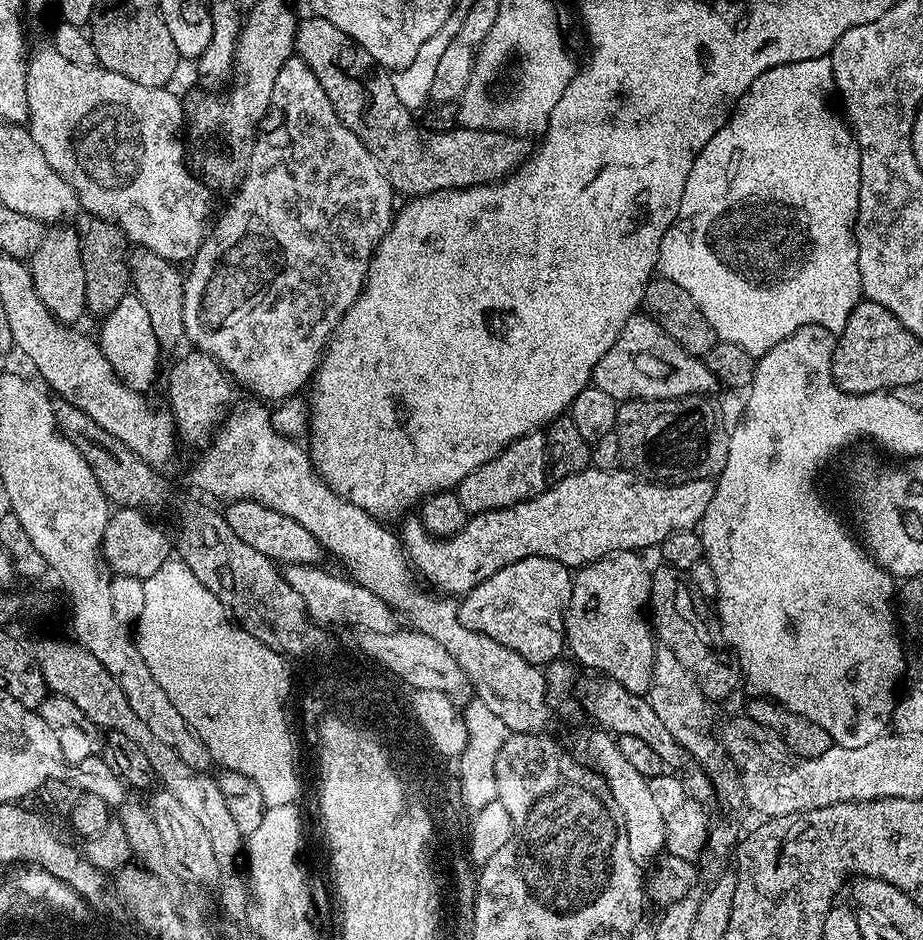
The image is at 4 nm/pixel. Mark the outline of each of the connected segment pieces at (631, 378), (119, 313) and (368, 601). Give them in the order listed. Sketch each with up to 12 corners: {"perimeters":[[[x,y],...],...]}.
{"perimeters":[[[637,314],[592,384],[617,402],[712,394],[715,374]],[[127,294],[98,343],[129,388],[152,384],[162,349],[146,306]],[[292,564],[287,584],[321,626],[394,634],[399,613],[350,578]]]}

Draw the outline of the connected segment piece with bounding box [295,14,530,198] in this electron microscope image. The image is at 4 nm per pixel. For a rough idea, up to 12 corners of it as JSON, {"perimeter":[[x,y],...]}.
{"perimeter":[[334,22],[295,55],[404,198],[495,184],[527,139],[431,132]]}

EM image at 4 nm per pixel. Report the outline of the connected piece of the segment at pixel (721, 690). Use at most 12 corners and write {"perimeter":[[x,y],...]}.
{"perimeter":[[677,568],[651,573],[655,639],[713,702],[742,684],[719,619]]}

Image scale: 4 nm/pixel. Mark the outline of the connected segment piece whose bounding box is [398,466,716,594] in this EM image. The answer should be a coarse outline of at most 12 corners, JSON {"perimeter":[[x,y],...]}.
{"perimeter":[[593,466],[477,512],[398,532],[415,571],[463,594],[545,556],[569,570],[655,549],[704,517],[712,480]]}

